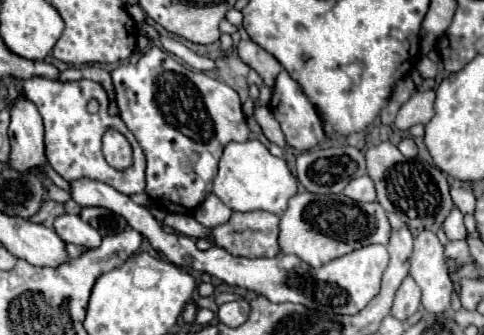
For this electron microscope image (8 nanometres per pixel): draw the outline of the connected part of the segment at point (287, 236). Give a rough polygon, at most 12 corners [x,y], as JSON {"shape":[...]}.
{"shape":[[302,192],[280,220],[280,248],[322,266],[388,244],[378,202]]}

